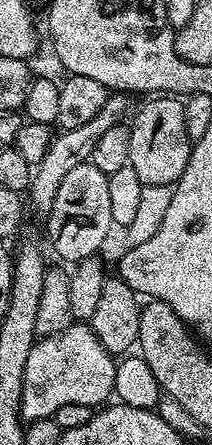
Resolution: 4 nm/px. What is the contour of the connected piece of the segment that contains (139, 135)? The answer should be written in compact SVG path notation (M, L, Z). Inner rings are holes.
M151 97L148 98L147 104L140 109L135 115L135 120L130 120L129 126L131 128L131 136L129 137L129 166L137 169L137 177L141 177L141 181L145 185L174 185L178 183L181 173L185 173L185 165L191 156L191 148L193 140L189 137L189 133L185 129L185 109L183 108L184 100L179 97Z

